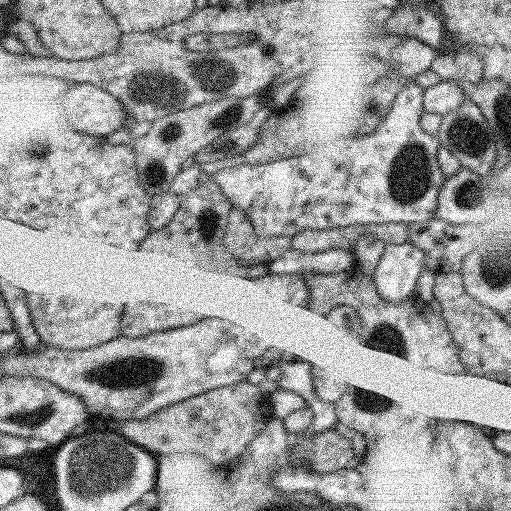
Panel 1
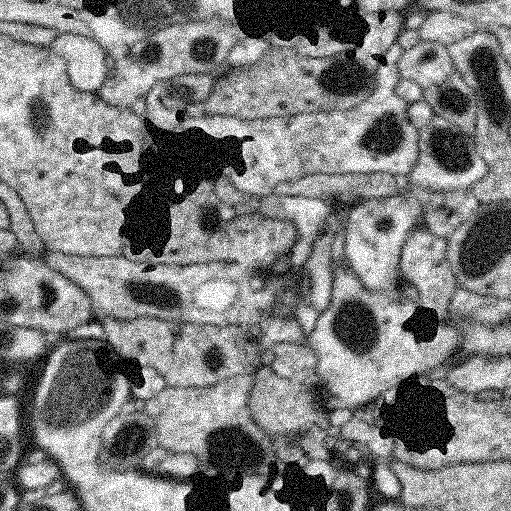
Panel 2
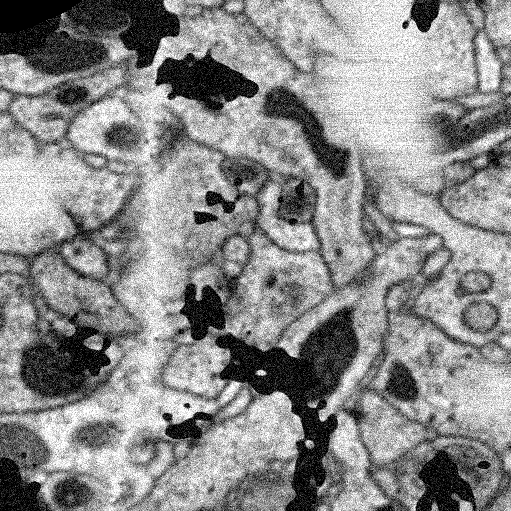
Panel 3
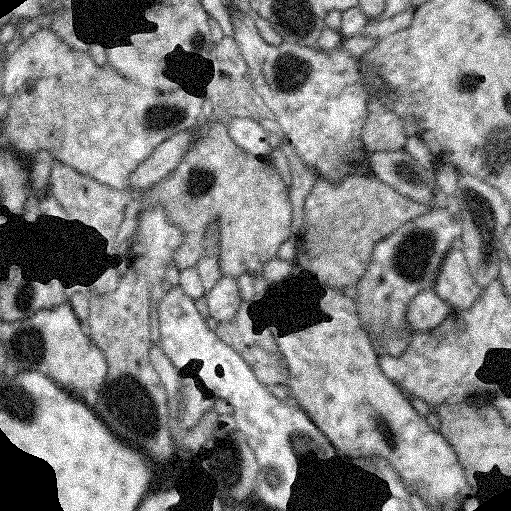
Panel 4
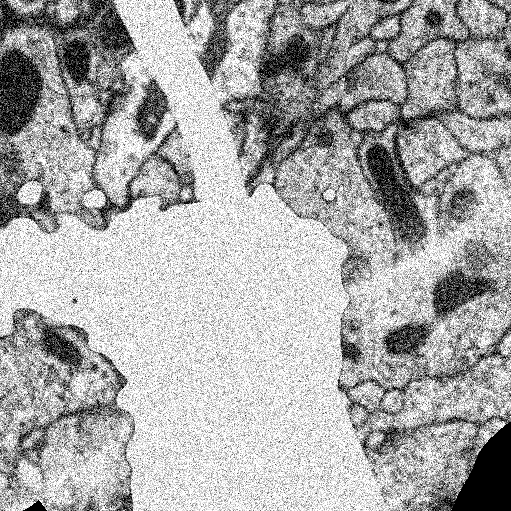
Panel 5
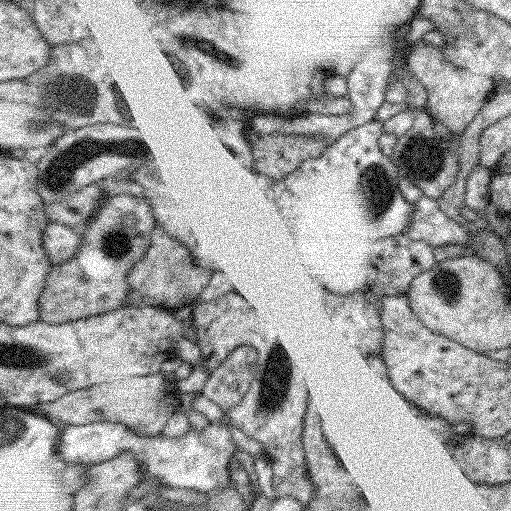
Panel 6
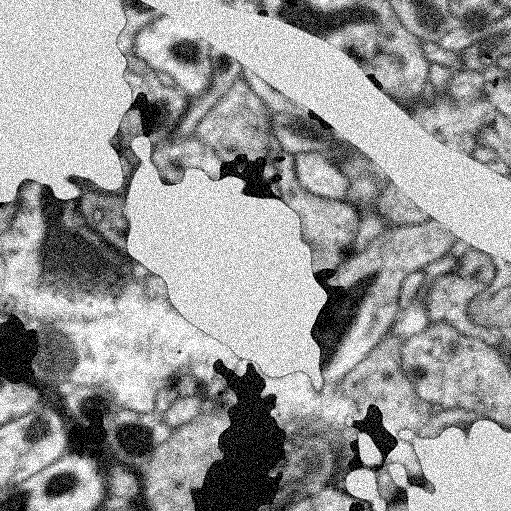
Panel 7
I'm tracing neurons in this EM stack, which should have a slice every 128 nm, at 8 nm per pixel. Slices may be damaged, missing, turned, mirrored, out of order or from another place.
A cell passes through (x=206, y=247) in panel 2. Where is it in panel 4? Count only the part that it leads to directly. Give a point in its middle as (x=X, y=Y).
(x=405, y=263)

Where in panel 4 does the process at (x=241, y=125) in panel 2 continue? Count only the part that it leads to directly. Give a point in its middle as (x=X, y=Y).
(x=311, y=96)

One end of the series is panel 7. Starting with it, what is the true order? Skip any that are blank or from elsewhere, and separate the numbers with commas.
7, 3, 5, 4, 6, 1, 2

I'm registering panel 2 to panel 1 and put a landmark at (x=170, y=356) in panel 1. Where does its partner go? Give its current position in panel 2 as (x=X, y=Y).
(x=158, y=284)

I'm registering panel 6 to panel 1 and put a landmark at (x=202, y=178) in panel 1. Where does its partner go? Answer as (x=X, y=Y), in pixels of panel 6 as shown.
(x=125, y=204)

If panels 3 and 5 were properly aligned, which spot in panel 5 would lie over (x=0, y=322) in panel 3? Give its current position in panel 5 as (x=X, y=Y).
(x=364, y=2)

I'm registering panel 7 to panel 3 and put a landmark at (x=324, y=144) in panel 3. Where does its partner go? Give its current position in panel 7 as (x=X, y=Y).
(x=403, y=60)

